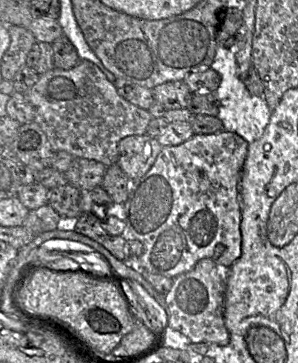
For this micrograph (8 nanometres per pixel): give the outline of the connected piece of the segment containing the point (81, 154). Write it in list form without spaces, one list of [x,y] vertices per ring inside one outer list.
[[[88,60],[69,70],[53,68],[39,76],[38,81],[24,94],[35,110],[35,122],[41,127],[54,150],[65,151],[74,158],[95,160],[106,167],[117,163],[118,144],[125,137],[143,135],[152,119],[148,110],[137,107],[121,97],[100,69]]]

